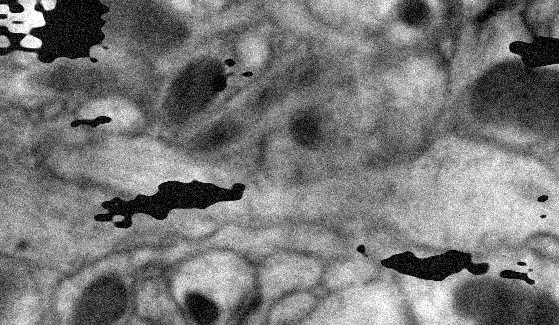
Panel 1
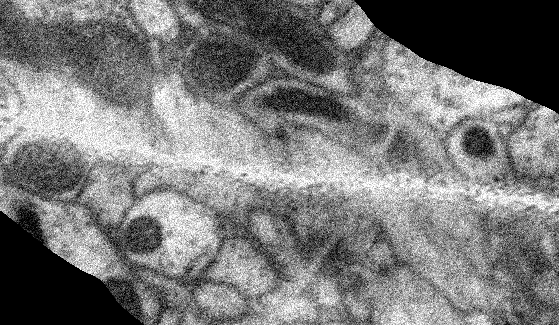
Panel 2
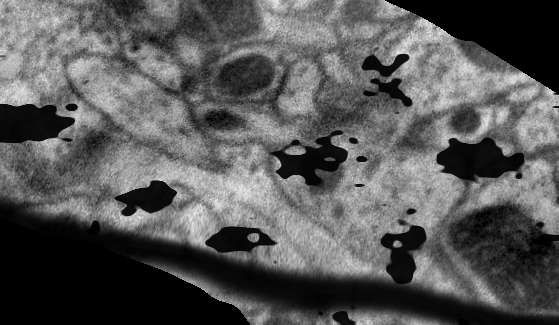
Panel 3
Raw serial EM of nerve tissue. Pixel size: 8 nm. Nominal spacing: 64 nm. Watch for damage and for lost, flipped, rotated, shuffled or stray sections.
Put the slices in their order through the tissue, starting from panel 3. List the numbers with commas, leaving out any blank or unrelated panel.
3, 1, 2

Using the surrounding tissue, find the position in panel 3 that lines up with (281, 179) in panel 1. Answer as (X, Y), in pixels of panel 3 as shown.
(270, 191)

